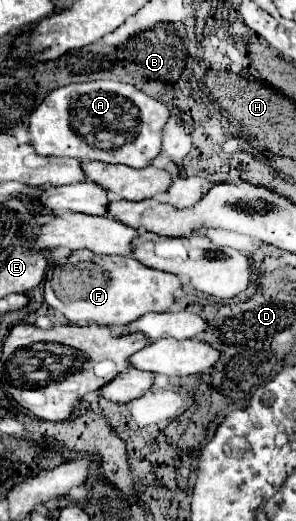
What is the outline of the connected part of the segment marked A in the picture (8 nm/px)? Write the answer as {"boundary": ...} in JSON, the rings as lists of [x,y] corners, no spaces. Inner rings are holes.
{"boundary":[[[96,80],[52,90],[30,114],[28,134],[32,148],[40,156],[68,156],[144,168],[160,152],[160,134],[168,118],[170,110],[162,102],[134,86],[114,80]]]}

